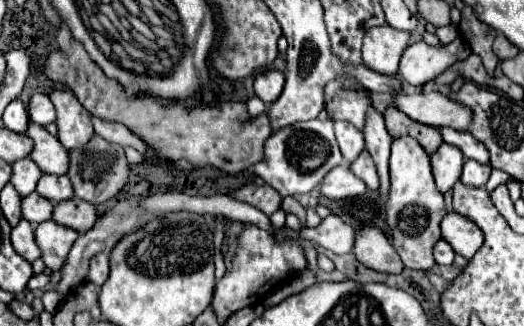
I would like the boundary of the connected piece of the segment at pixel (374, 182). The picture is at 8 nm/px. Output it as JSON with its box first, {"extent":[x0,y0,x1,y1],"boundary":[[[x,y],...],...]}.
{"extent":[351,151,379,191],"boundary":[[[363,151],[361,157],[357,157],[357,161],[353,161],[351,171],[367,185],[367,189],[371,189],[371,191],[379,189],[379,177],[377,177],[373,159],[369,157],[369,151]]]}

